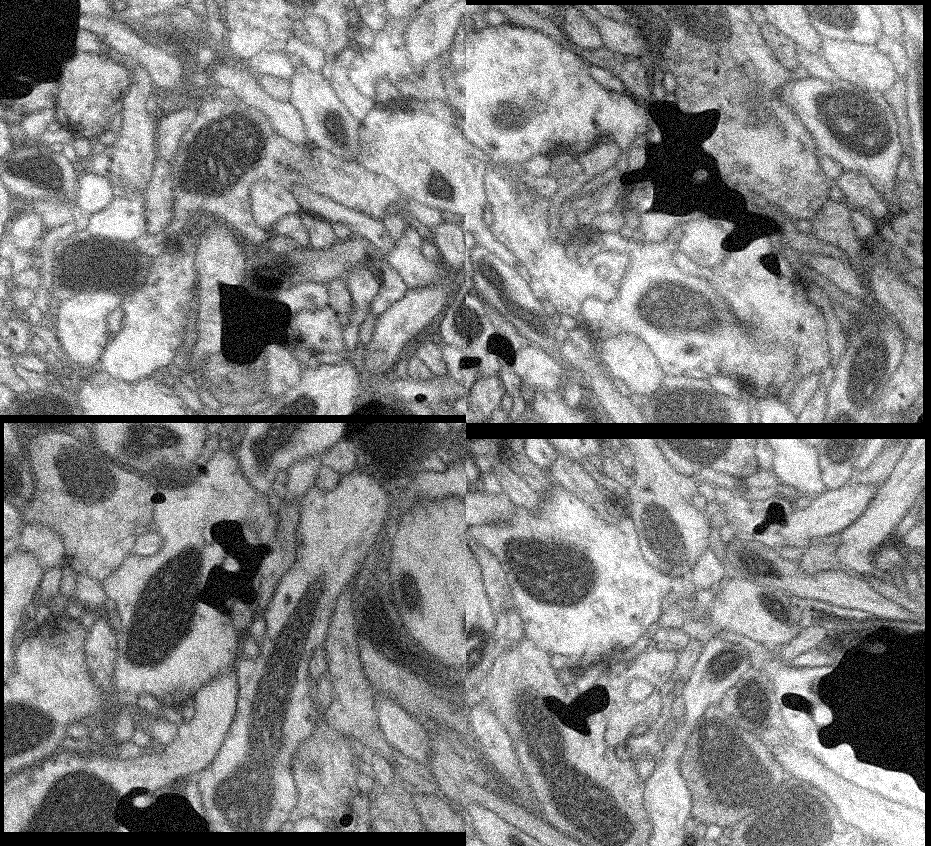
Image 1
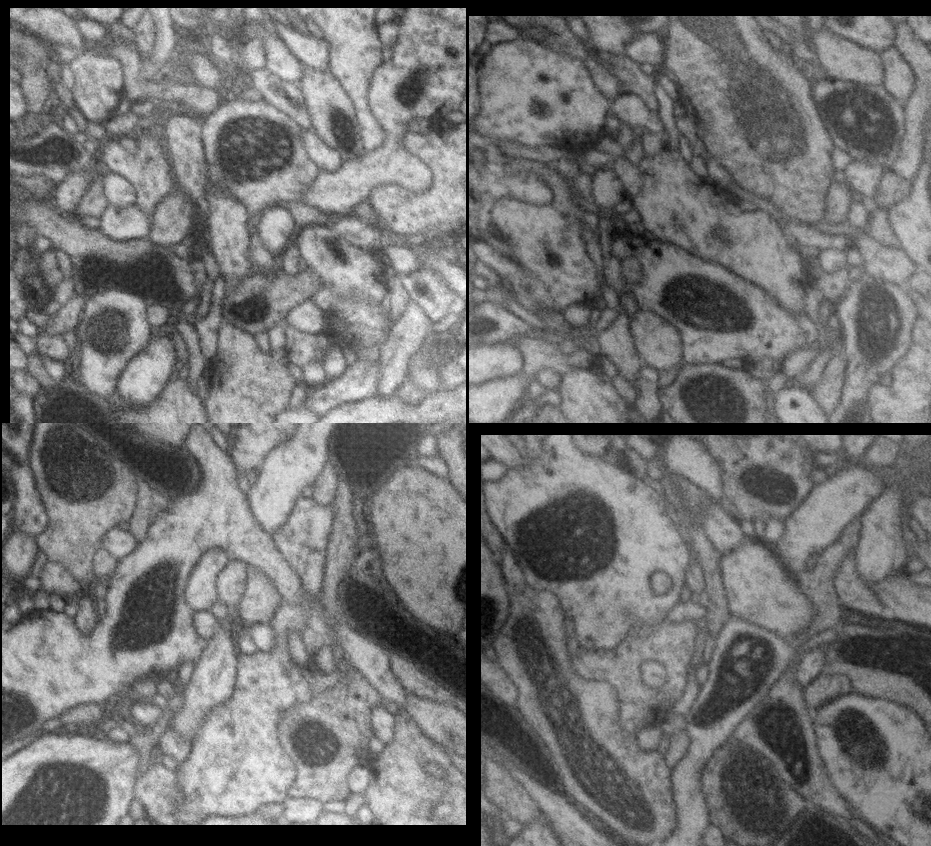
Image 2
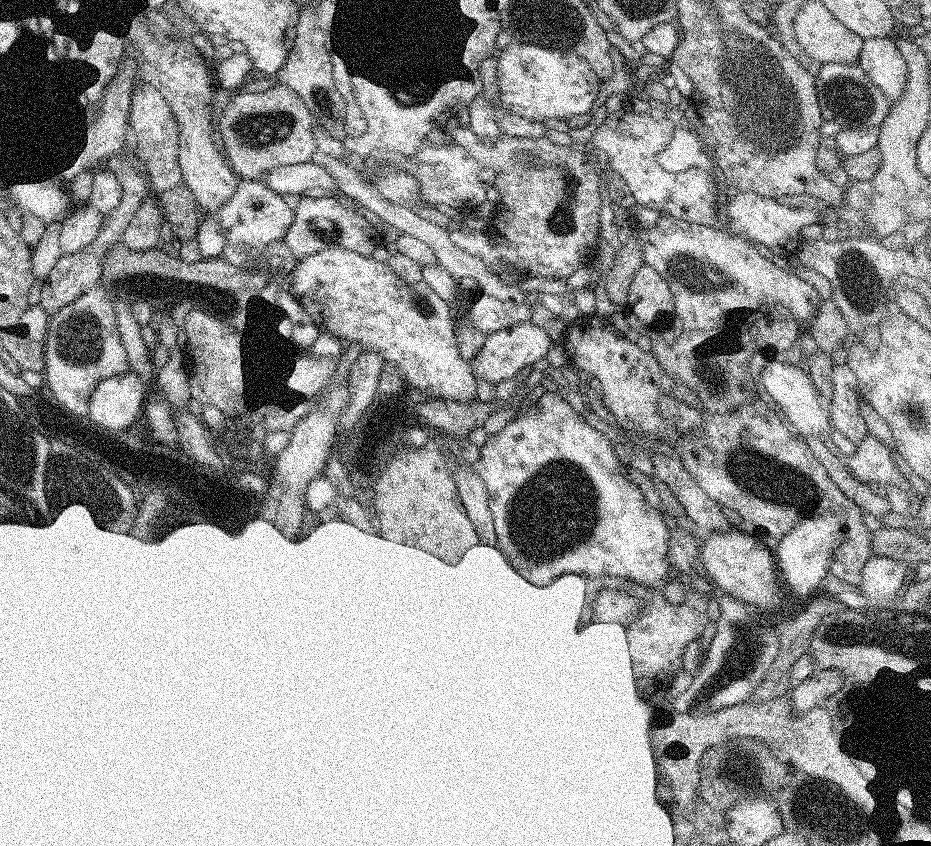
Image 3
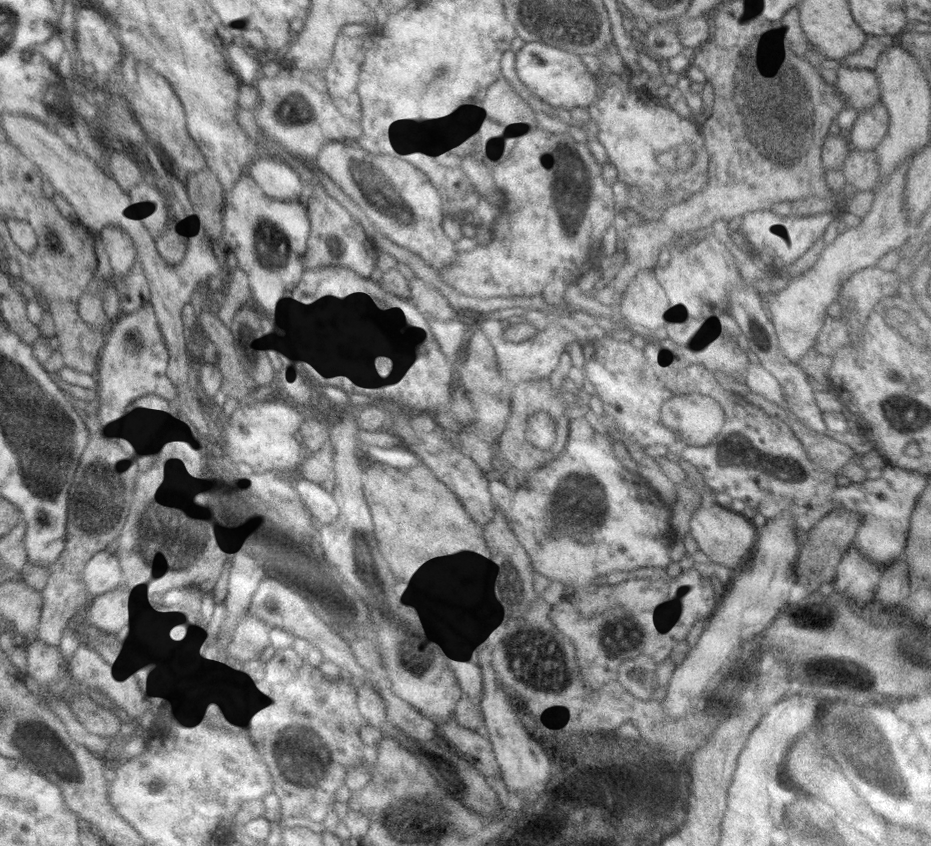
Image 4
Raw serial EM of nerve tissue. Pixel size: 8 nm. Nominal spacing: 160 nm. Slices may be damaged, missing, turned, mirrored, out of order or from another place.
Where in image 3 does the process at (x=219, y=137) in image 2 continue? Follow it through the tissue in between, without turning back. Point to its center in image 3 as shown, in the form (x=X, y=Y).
(x=268, y=131)

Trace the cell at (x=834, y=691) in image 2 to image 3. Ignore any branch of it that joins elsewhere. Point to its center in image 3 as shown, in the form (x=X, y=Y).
(x=811, y=695)

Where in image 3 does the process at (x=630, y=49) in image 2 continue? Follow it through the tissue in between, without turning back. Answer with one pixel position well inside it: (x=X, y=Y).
(x=663, y=39)

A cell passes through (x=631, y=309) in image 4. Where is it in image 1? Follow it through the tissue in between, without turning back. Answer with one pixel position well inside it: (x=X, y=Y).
(x=627, y=357)

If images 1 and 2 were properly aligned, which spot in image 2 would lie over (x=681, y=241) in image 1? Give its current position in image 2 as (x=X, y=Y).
(x=699, y=235)

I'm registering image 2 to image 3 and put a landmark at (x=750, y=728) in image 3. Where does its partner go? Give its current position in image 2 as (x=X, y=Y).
(x=755, y=753)

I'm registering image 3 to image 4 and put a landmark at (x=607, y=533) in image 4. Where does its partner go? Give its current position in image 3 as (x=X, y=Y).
(x=588, y=533)

